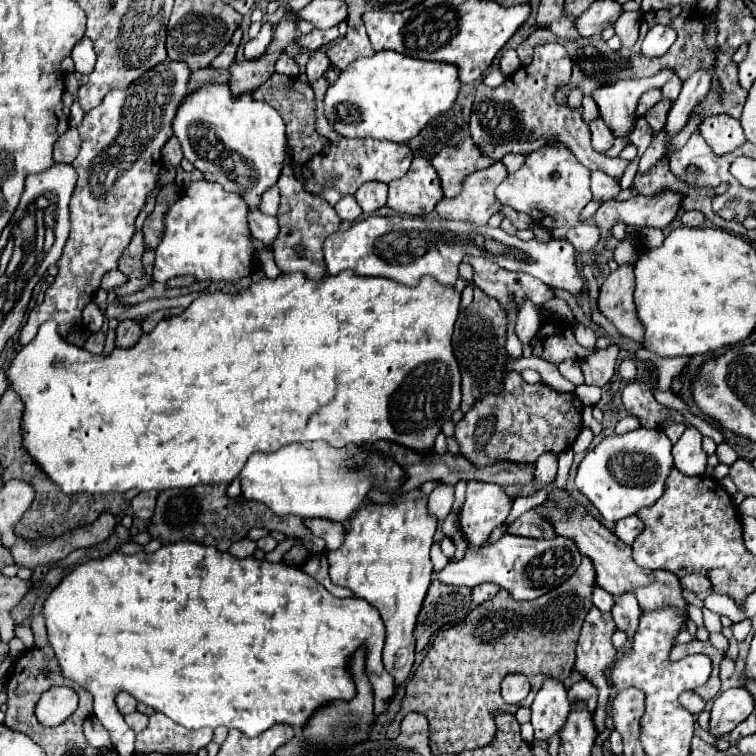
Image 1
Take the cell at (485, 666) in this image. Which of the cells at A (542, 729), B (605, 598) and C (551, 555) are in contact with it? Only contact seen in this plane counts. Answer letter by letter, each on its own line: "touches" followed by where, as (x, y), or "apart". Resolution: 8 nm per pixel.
A: touches (541, 687)
B: touches (591, 596)
C: touches (546, 592)

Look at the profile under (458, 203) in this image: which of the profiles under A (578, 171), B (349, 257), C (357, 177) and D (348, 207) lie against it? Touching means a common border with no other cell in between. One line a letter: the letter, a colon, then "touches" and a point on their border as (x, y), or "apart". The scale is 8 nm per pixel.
A: touches (511, 207)
B: touches (464, 221)
C: apart
D: apart

